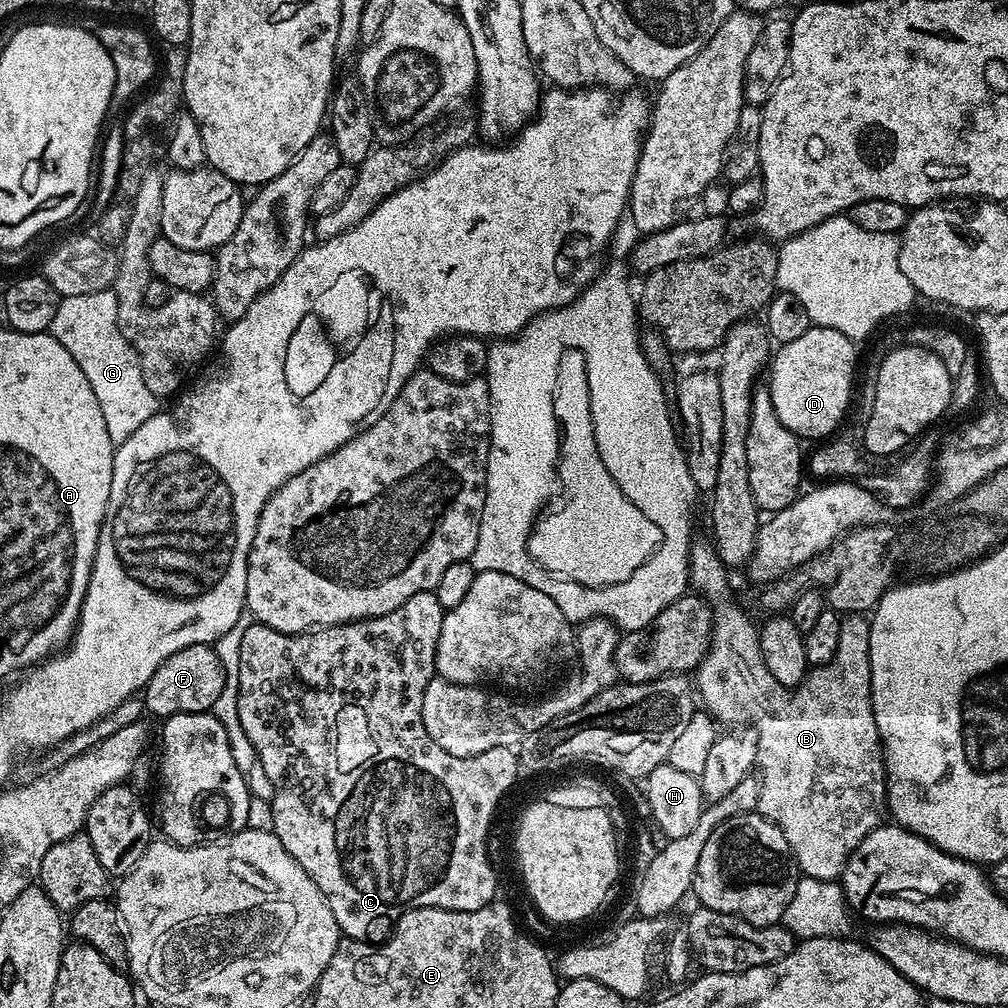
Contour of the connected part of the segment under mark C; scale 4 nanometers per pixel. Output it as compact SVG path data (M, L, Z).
M435 591L419 592L414 594L414 598L406 598L406 602L402 602L402 606L398 606L398 610L390 610L390 614L371 616L369 620L351 620L348 624L335 624L329 628L314 628L310 632L299 632L297 636L282 634L278 630L270 630L270 626L252 622L242 634L242 654L240 655L240 669L238 670L238 722L242 722L242 730L246 730L246 738L250 738L250 742L254 742L259 771L264 771L264 776L268 779L269 786L272 787L271 831L276 833L278 842L282 842L282 846L286 846L290 858L294 858L294 862L298 862L298 866L302 866L302 870L306 870L306 874L310 874L314 886L318 886L318 890L322 890L322 894L328 899L328 905L338 922L341 933L350 940L363 940L366 944L374 945L383 944L387 941L394 927L394 922L399 920L402 912L408 912L412 908L445 908L446 910L462 910L463 912L482 910L482 906L491 904L498 896L496 872L492 869L491 862L488 861L488 827L492 824L492 815L495 814L500 799L511 790L512 783L516 780L518 756L513 749L495 748L470 758L458 758L454 754L446 754L446 750L442 750L442 746L438 746L438 742L434 742L434 738L430 738L430 734L426 734L426 726L422 722L422 694L428 683L432 681L433 676L436 675L438 634L442 634L442 618L445 611L446 609L438 602Z

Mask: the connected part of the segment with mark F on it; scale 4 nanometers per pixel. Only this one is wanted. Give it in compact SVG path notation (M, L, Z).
M195 644L186 646L186 650L170 654L170 658L166 658L166 662L154 670L150 682L142 690L142 697L144 696L145 706L159 718L191 712L212 712L225 682L226 674L215 647Z

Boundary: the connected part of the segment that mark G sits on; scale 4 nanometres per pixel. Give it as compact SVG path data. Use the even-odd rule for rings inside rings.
M111 288L98 290L94 294L74 294L63 297L54 310L54 322L50 329L50 334L62 346L66 346L66 351L70 353L70 358L78 362L82 369L82 374L86 374L86 382L90 382L90 390L94 390L94 398L98 398L98 407L102 409L102 419L106 421L106 434L110 434L110 442L113 446L126 442L142 422L147 422L150 417L158 411L158 397L150 394L146 382L142 378L142 366L134 346L126 342L122 330L118 326L118 302L116 293Z

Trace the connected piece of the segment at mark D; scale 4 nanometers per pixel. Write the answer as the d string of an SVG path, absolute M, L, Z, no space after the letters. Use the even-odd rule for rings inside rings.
M813 326L802 334L802 338L794 338L794 342L786 342L775 349L766 387L774 402L774 414L778 414L782 426L799 436L801 441L820 442L835 433L832 431L839 426L852 400L856 348L857 345L846 338L846 334Z

